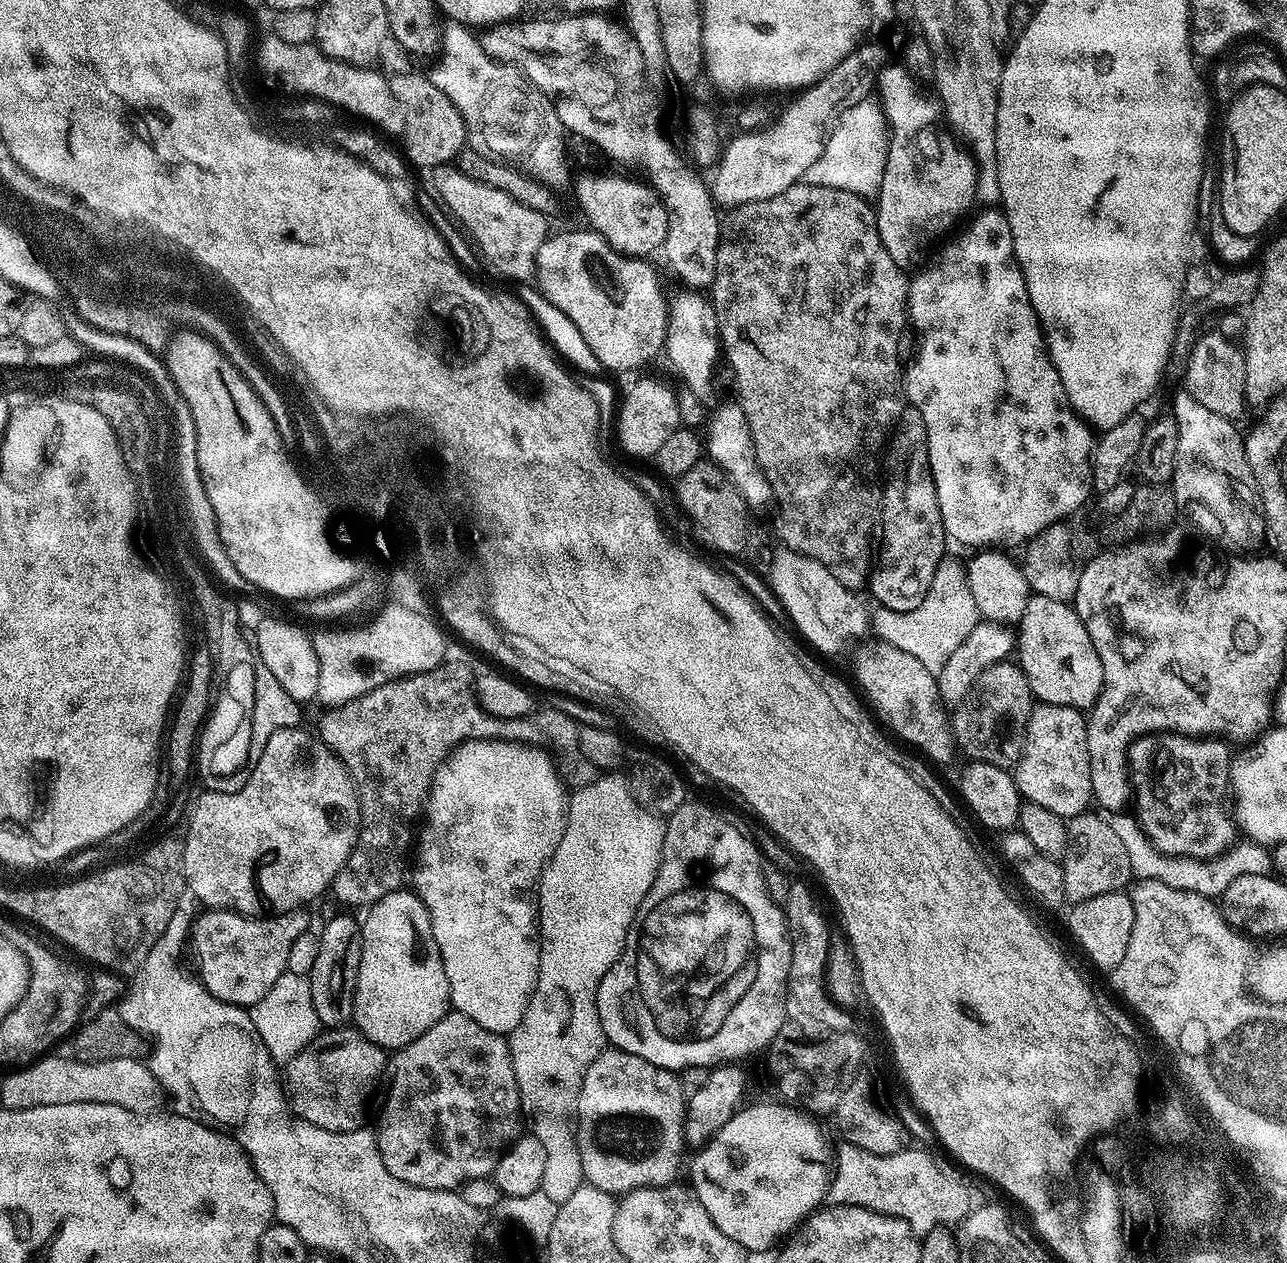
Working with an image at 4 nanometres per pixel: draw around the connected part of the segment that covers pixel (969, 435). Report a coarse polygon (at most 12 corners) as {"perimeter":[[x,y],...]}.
{"perimeter":[[980,210],[908,285],[902,376],[945,533],[1023,545],[1093,495],[1014,254]]}

